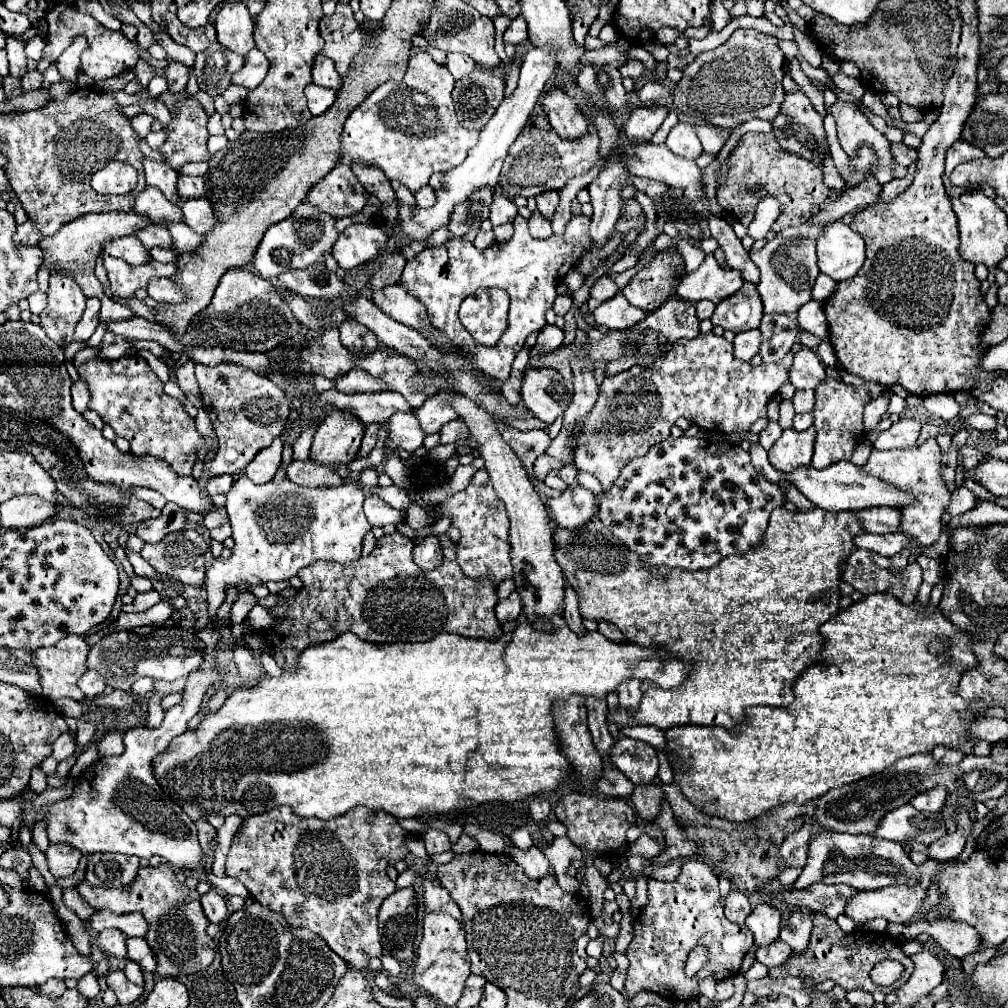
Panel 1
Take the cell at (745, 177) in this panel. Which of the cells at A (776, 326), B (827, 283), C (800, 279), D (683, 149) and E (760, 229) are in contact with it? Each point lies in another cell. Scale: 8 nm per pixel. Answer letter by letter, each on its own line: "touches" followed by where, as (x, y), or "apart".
A: apart
B: apart
C: touches (792, 226)
D: apart
E: touches (759, 201)

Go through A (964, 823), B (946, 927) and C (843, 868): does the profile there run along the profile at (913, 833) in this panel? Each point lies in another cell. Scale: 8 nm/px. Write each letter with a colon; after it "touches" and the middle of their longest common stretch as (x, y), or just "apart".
A: touches (937, 839)
B: apart
C: touches (888, 839)

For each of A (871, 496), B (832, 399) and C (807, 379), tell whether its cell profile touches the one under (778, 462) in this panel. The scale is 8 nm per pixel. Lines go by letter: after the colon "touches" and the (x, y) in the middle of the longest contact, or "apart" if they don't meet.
A: touches (800, 467)
B: touches (813, 444)
C: apart

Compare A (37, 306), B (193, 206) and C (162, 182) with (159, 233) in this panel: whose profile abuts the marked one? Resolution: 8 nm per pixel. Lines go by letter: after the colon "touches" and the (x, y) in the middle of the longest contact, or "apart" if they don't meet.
A: apart
B: apart
C: apart

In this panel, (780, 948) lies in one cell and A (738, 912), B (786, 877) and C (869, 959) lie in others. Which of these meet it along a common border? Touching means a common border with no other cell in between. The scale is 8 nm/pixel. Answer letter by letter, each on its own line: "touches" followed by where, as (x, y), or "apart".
A: apart
B: apart
C: touches (783, 962)

